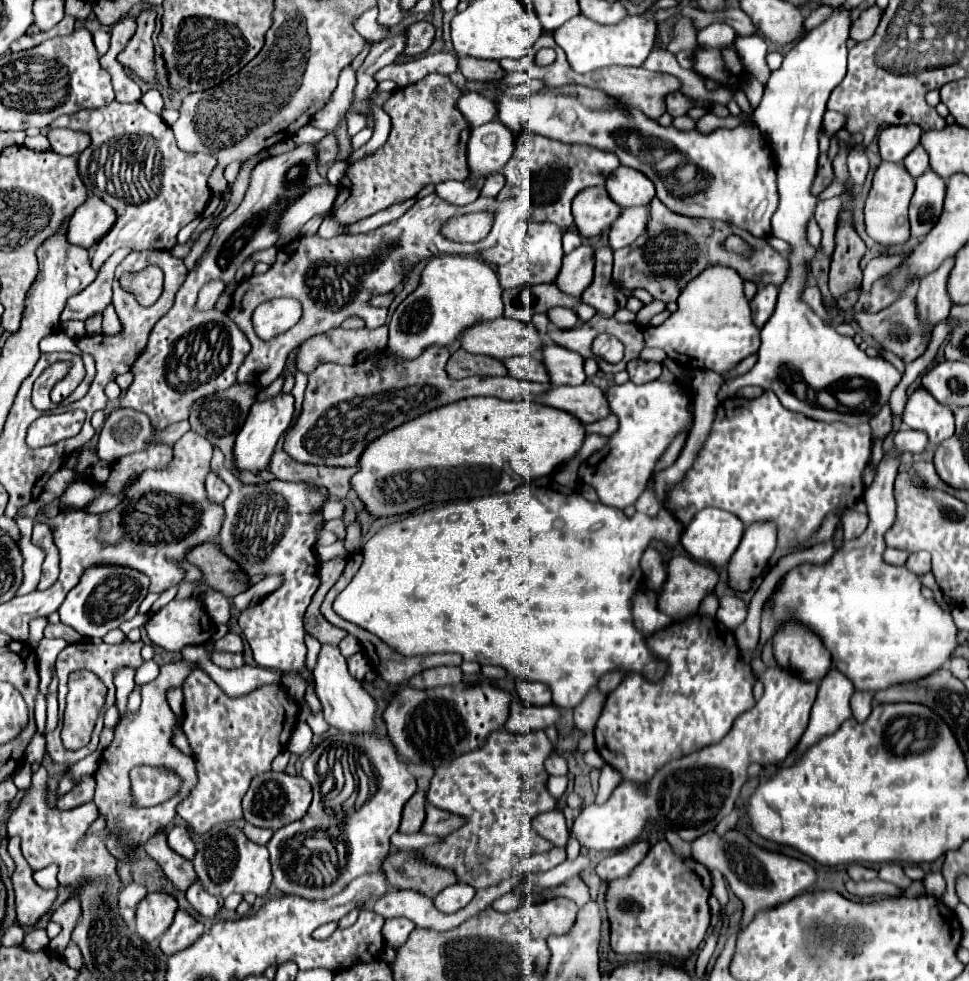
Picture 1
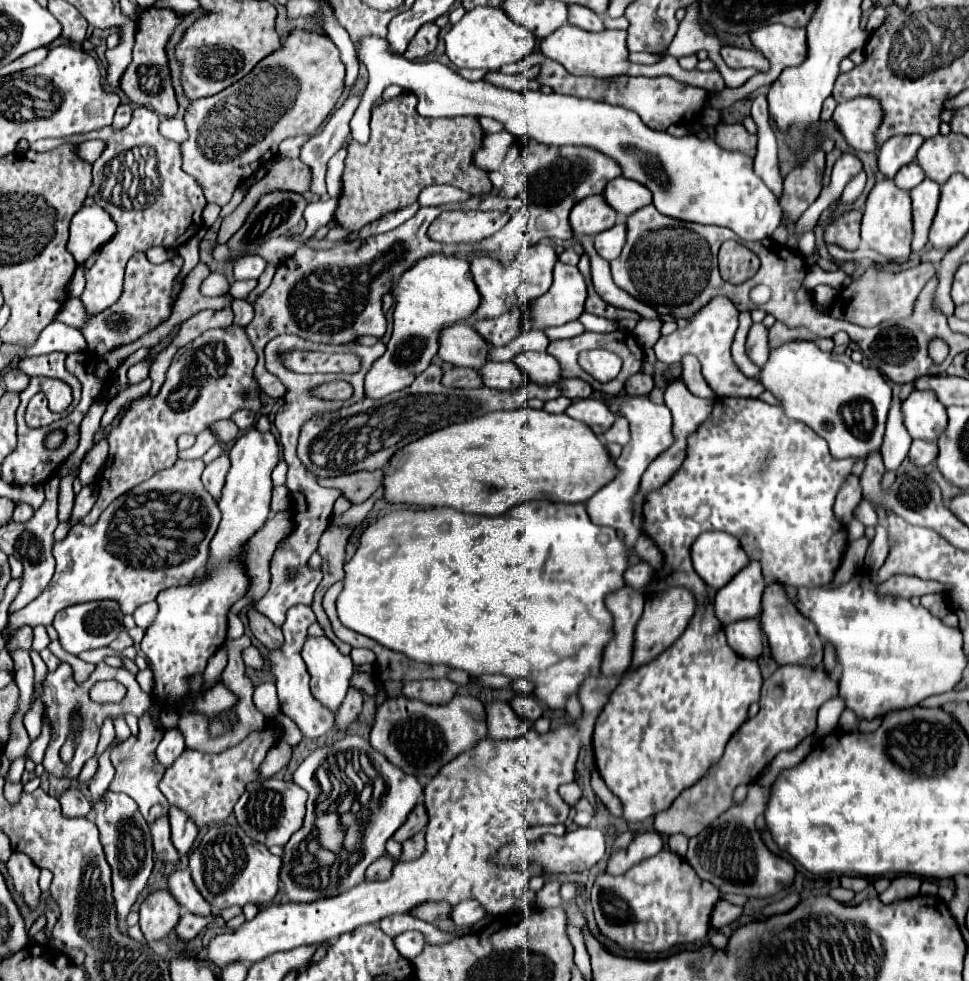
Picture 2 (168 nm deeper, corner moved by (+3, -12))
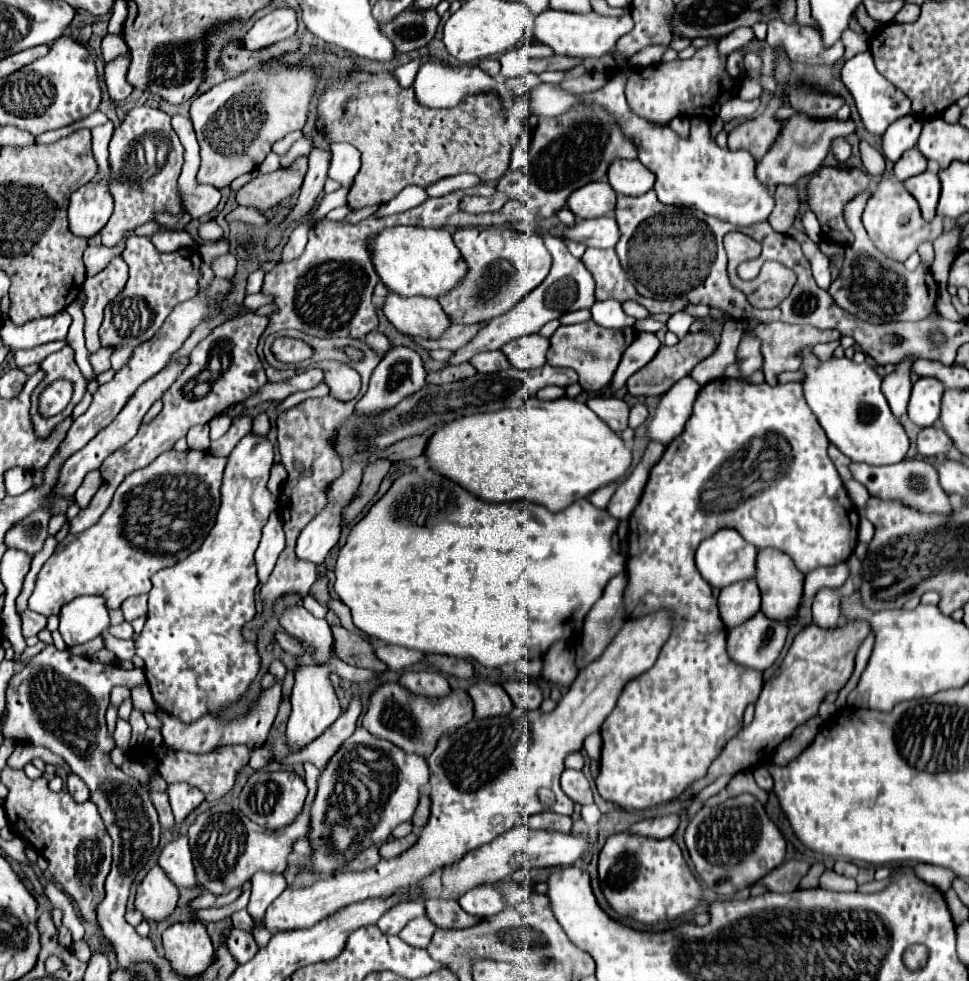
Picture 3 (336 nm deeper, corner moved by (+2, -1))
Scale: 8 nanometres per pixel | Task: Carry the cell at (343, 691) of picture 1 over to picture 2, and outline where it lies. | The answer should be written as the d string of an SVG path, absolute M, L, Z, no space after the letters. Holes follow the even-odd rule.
M307 636L303 646L303 660L311 674L311 692L313 696L337 714L343 702L343 690L349 688L355 666L349 656L341 654L331 640Z

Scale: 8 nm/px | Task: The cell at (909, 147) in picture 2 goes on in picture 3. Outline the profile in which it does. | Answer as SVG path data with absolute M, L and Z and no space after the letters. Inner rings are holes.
M908 115L892 123L882 137L884 157L888 157L890 161L898 161L904 151L916 147L920 131L922 131L922 119L918 119L918 115Z

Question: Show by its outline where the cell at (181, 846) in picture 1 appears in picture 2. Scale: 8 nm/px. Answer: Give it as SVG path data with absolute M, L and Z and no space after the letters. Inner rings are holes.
M169 810L169 820L171 820L171 842L177 848L177 852L181 856L189 854L195 836L197 836L197 826L193 826L193 822L189 822L189 818L185 818L185 814L181 814L181 810Z

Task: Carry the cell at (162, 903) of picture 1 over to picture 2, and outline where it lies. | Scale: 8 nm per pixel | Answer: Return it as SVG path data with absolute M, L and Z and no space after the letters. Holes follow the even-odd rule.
M167 890L151 892L139 908L139 926L147 942L167 936L181 918L181 906Z

